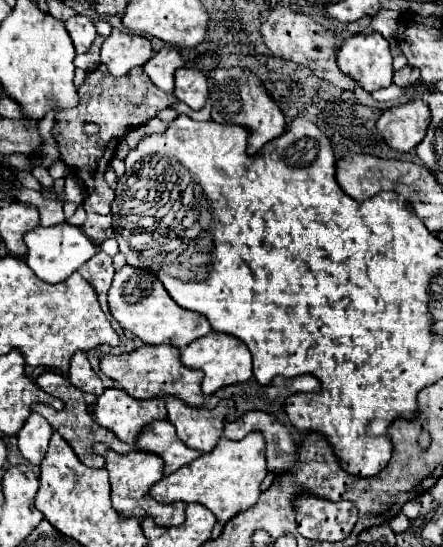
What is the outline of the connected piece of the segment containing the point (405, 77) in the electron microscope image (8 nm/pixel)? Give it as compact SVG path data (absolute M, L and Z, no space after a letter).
M404 66L402 70L394 72L394 84L398 84L398 86L408 86L408 84L412 84L412 82L418 82L418 80L420 80L418 68Z

